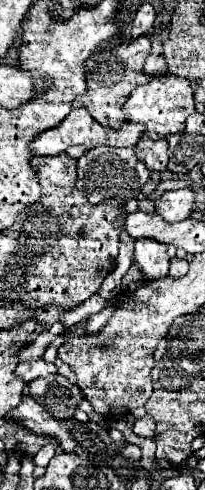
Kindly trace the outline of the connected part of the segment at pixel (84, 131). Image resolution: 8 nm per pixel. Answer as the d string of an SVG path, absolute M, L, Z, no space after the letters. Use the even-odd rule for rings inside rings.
M73 108L68 116L54 129L44 131L42 135L38 135L32 143L32 151L34 155L60 155L64 153L68 147L83 145L92 149L96 145L116 145L116 147L128 147L134 145L140 135L144 131L144 125L138 123L124 123L120 129L110 129L110 127L102 127L100 123L96 123L90 113L84 108Z

